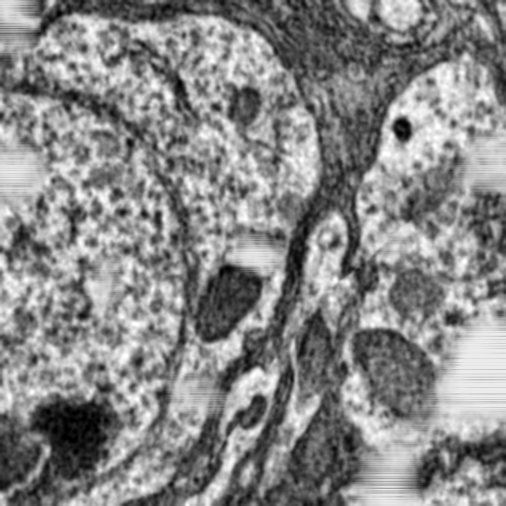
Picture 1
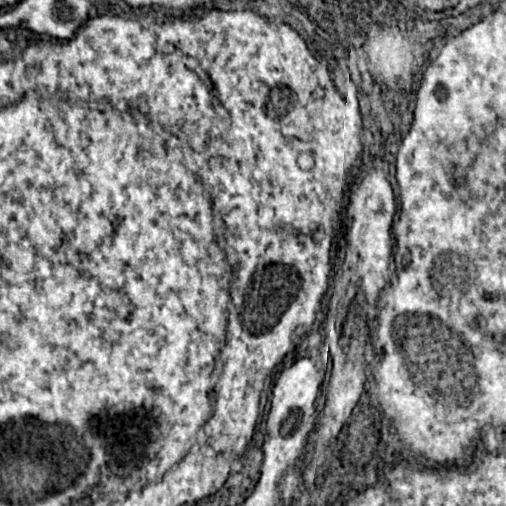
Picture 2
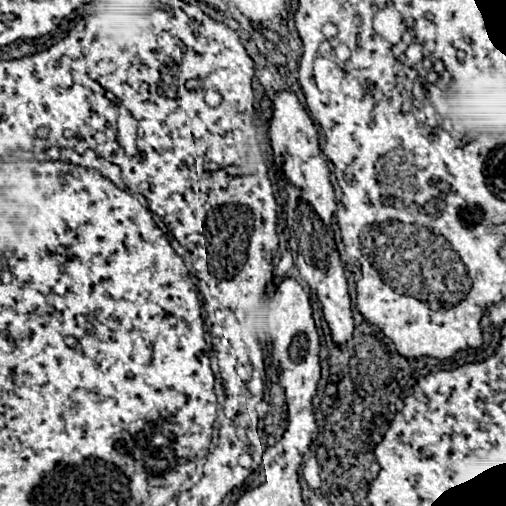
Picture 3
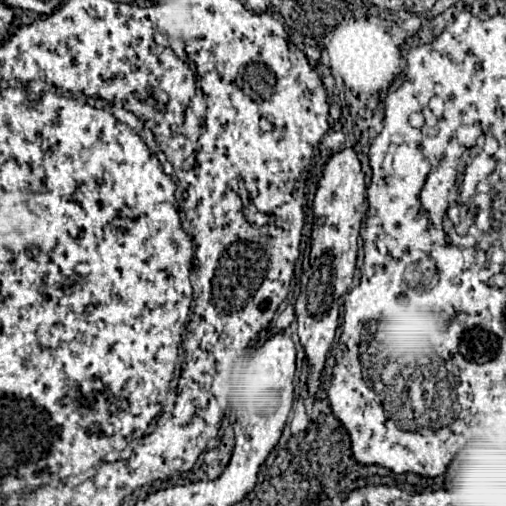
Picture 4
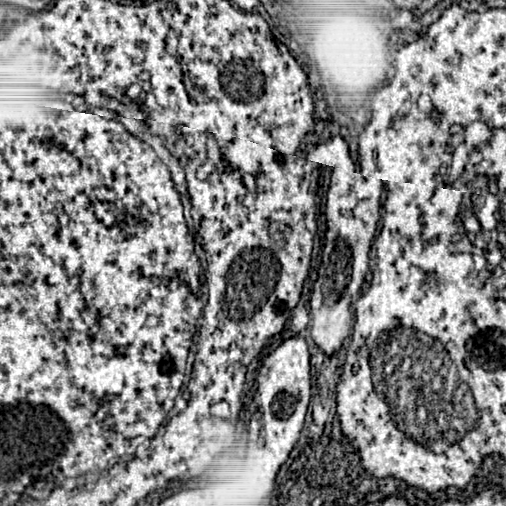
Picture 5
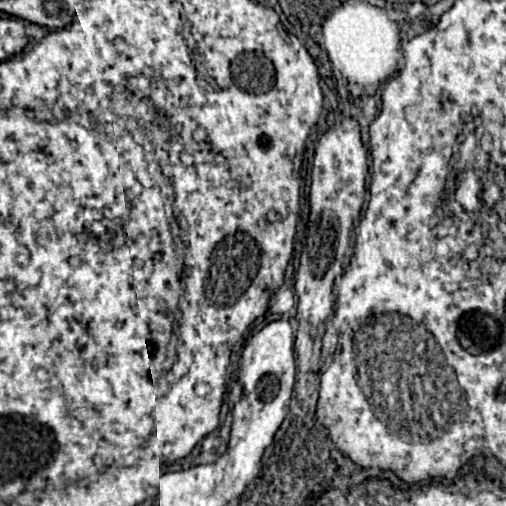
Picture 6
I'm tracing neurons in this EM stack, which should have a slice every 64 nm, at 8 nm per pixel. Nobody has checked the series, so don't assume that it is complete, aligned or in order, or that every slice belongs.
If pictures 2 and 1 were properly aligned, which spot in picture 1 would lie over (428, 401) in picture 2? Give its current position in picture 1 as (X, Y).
(386, 421)

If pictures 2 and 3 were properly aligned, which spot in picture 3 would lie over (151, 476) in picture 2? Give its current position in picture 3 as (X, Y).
(192, 474)

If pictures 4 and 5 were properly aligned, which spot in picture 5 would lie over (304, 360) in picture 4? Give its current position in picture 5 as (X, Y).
(318, 364)

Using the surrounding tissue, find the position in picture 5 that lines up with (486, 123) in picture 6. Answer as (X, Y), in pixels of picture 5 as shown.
(475, 133)

